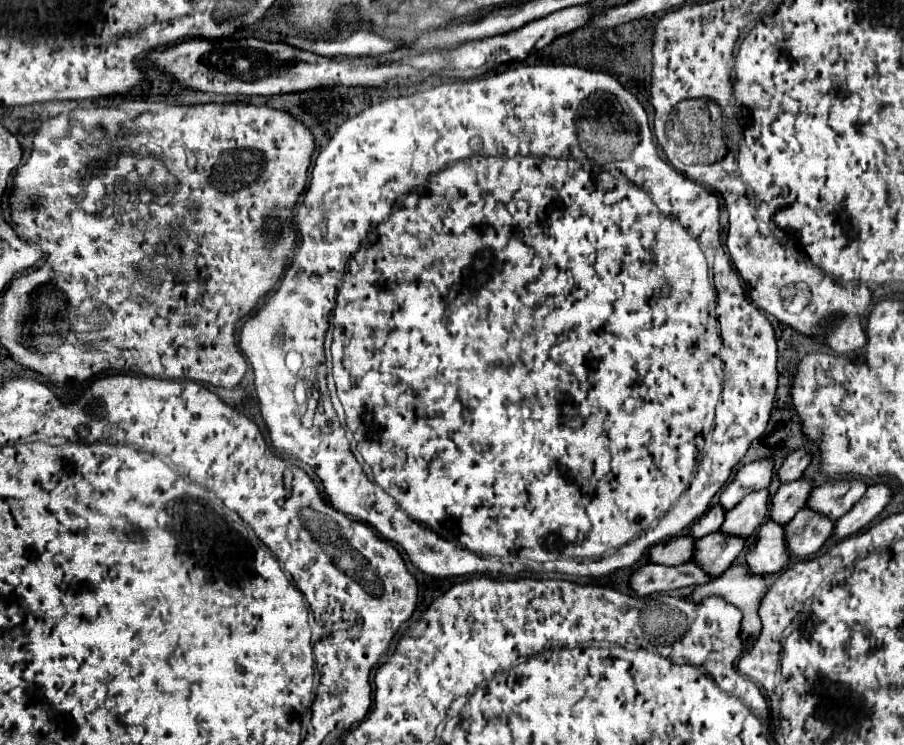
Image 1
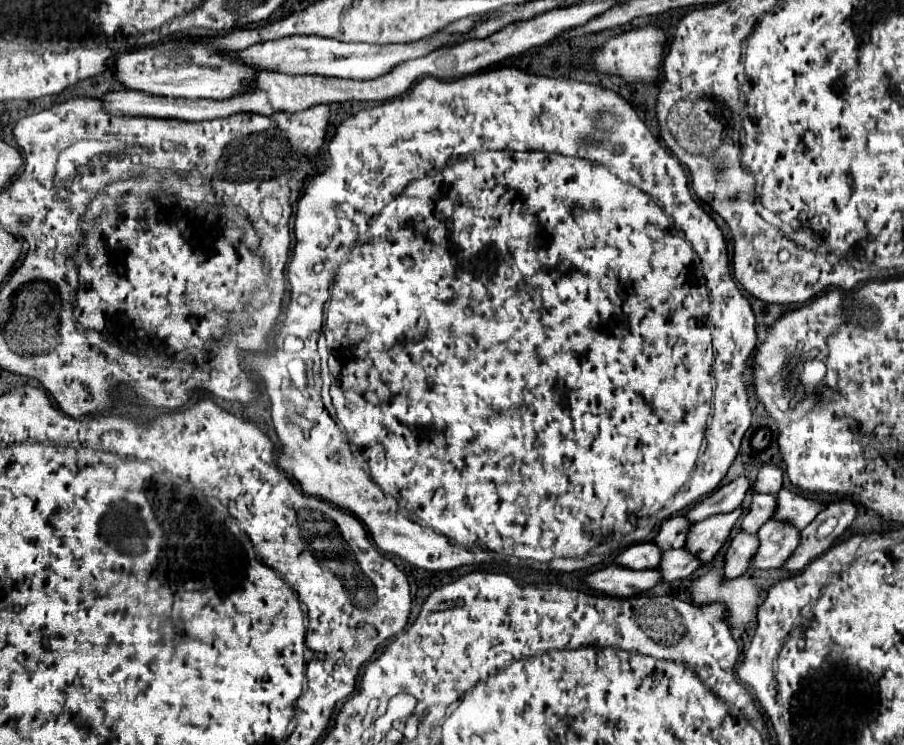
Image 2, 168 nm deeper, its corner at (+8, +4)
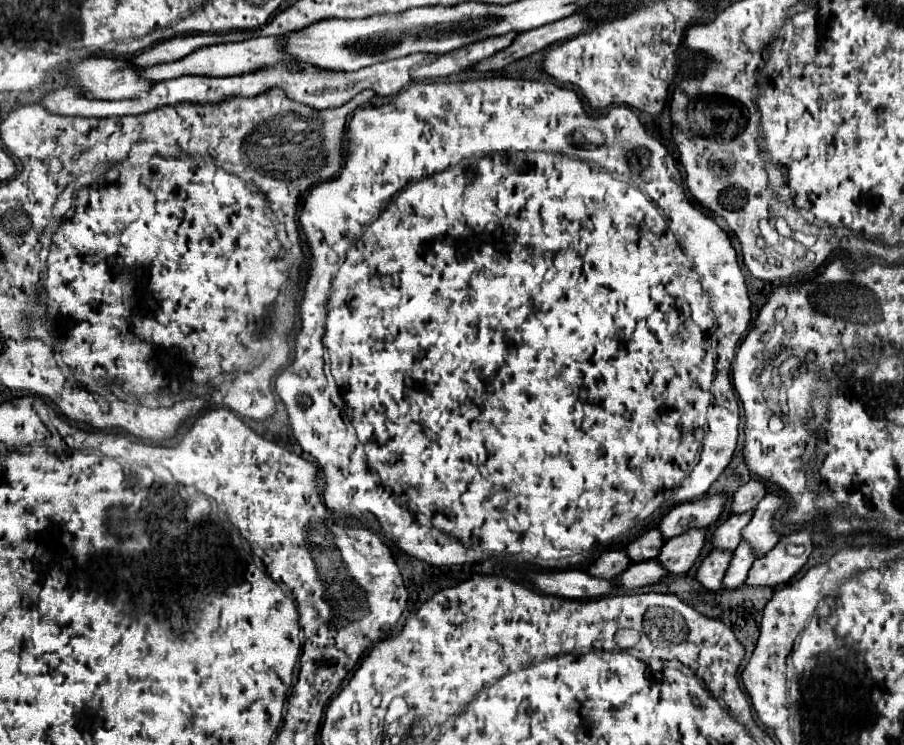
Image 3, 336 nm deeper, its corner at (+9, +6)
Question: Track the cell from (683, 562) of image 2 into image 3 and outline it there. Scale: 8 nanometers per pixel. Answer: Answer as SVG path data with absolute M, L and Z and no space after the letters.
M647 560L647 562L631 564L631 570L625 570L623 574L619 574L615 582L619 582L619 590L637 590L643 586L657 584L667 574L669 572L663 566L659 566L659 562Z

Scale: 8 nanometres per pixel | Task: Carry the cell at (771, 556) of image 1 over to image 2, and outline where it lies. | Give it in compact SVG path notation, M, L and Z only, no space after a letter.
M740 532L732 538L730 548L726 552L726 566L724 566L726 578L738 578L744 572L748 572L758 542L760 540L756 540L756 534L748 534L748 532Z

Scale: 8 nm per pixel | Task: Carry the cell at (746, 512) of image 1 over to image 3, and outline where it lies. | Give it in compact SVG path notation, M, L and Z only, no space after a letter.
M687 530L681 536L669 538L663 544L657 560L669 574L683 574L695 564L705 542L705 530Z

